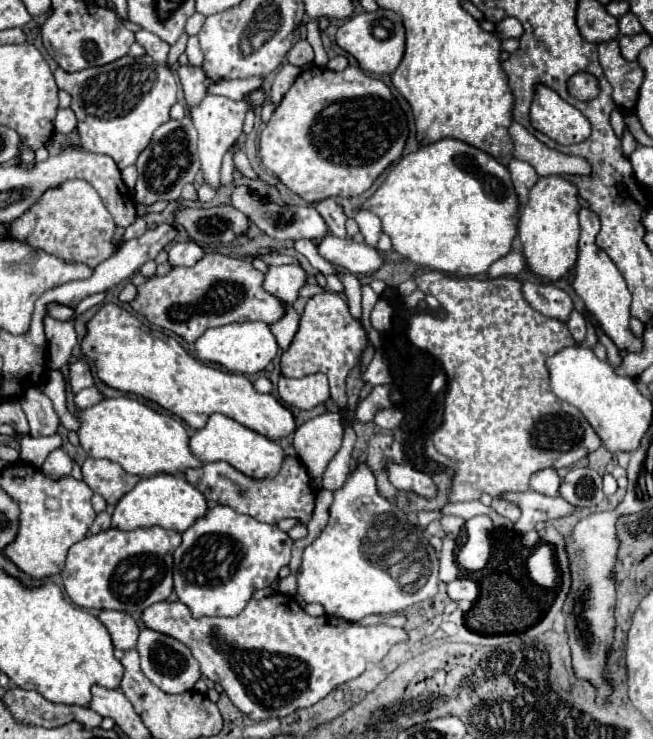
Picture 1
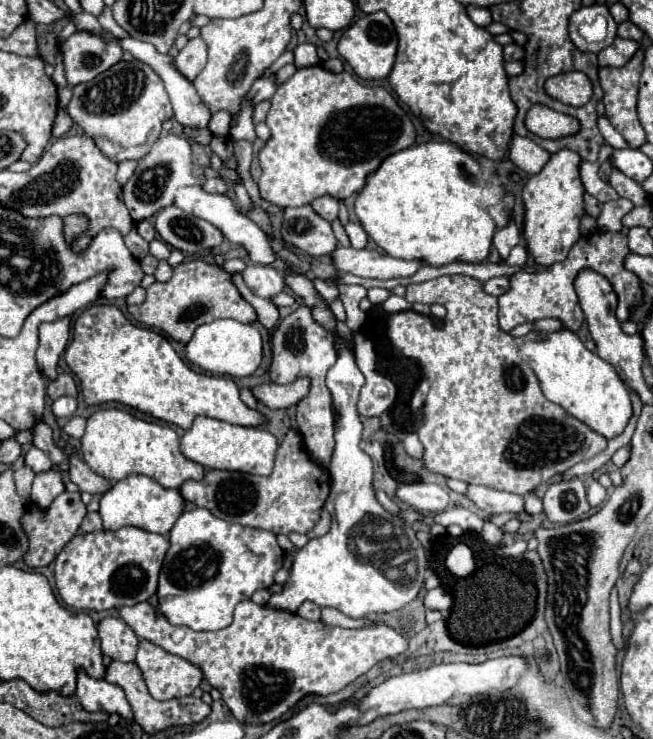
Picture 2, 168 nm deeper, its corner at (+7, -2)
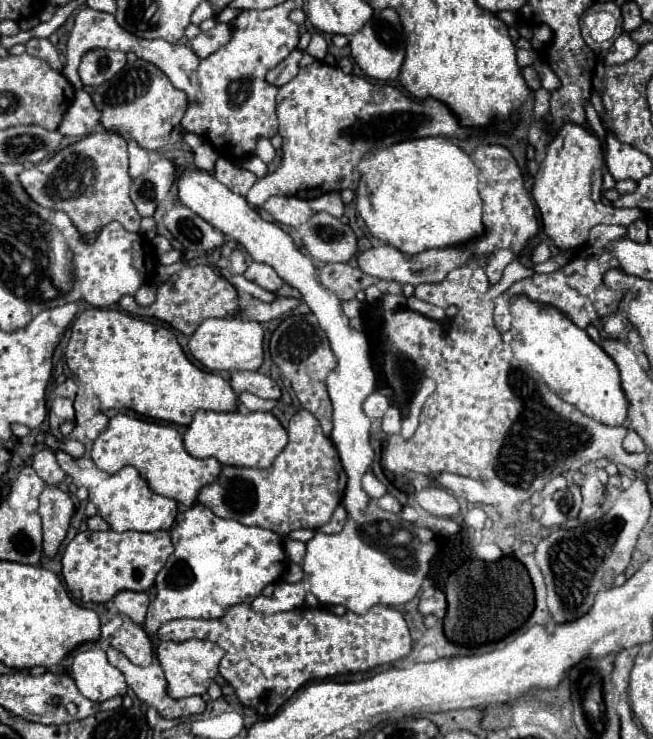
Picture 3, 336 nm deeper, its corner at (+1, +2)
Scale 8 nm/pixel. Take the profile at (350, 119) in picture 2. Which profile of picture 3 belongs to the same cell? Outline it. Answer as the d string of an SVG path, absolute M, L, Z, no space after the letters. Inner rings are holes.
M313 61L311 65L301 67L297 77L279 87L277 119L279 119L279 135L283 137L281 159L273 173L259 177L255 185L249 189L247 201L255 207L261 207L265 199L271 195L293 195L311 201L329 191L343 191L343 189L357 191L359 181L357 165L363 157L407 139L463 133L463 129L457 125L457 119L439 101L435 99L425 99L425 103L411 101L399 89L395 89L385 81L367 81L365 77L359 75L347 75L339 67L329 65L325 61Z

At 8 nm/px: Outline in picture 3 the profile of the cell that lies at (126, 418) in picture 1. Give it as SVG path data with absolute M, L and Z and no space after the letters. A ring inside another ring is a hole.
M117 413L109 419L105 431L101 431L99 437L93 441L89 455L95 461L95 465L105 473L117 473L125 465L135 465L141 471L141 475L149 481L153 491L187 505L195 503L197 491L203 485L215 481L221 469L221 465L213 457L197 459L189 455L183 447L181 433L173 425L137 419L125 413Z

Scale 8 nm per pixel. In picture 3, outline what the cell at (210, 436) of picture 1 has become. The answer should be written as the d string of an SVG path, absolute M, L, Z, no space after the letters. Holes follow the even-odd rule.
M199 409L193 423L183 435L185 449L193 457L215 457L221 465L241 465L241 467L259 467L267 469L277 459L277 453L287 445L287 433L281 423L271 413L215 413Z

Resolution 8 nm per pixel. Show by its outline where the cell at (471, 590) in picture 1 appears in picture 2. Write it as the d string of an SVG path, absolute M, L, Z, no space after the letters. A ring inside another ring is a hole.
M443 587L431 589L431 591L425 595L425 607L427 607L427 609L449 611L451 605L453 605L453 599L451 599L451 595L449 595Z

